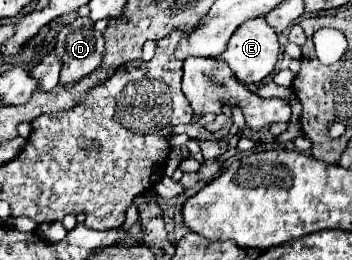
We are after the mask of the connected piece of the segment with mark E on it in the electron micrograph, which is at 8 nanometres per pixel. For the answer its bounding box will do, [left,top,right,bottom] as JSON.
[217,17,279,85]

